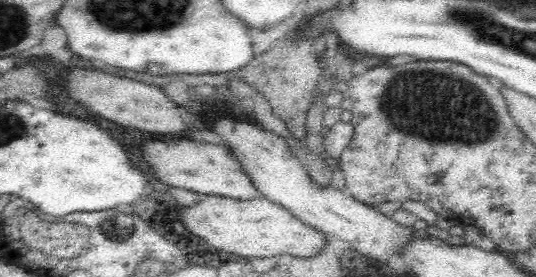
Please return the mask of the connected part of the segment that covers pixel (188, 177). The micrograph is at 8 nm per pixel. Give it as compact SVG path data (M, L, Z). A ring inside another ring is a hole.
M174 139L170 145L164 141L144 141L142 151L154 175L170 187L182 187L203 195L222 195L240 201L260 197L242 164L226 144L196 143L186 139Z

